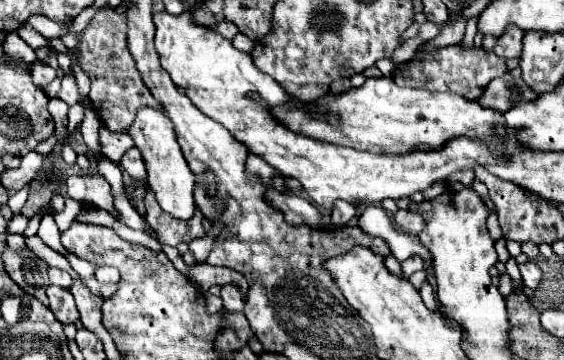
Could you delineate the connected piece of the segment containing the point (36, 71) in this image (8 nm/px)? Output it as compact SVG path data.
M35 63L31 67L31 77L33 77L33 83L43 89L45 85L49 85L55 79L55 69L51 69L47 65L41 65L41 63Z

